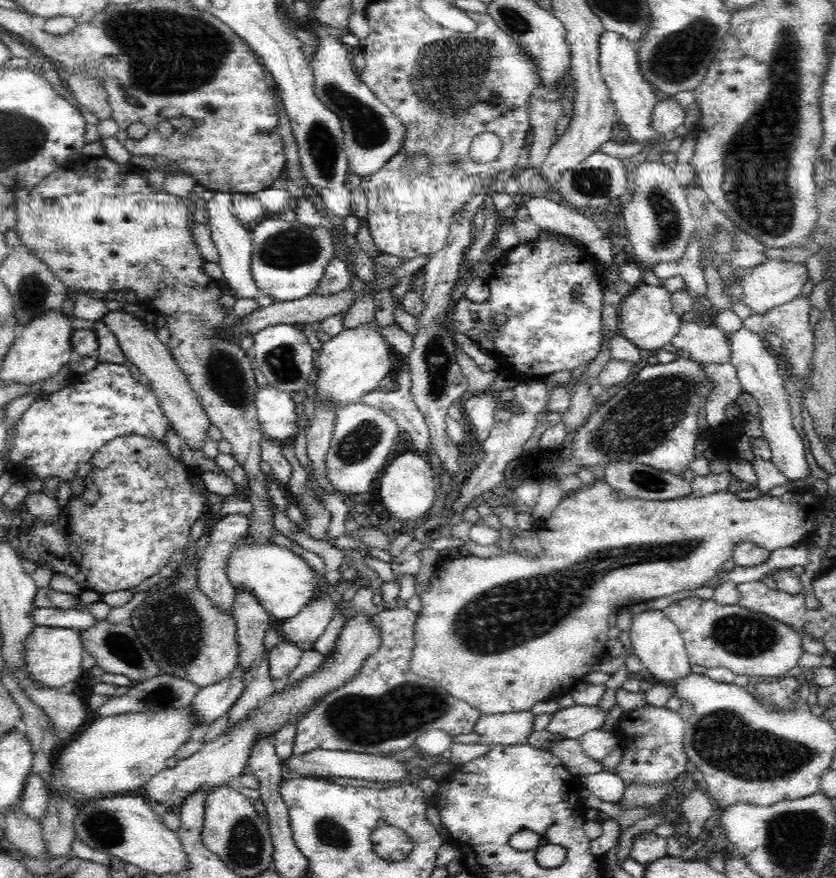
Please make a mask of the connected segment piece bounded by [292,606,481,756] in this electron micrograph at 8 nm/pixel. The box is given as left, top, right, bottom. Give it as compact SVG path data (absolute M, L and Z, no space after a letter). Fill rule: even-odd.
M404 606L392 610L383 608L382 612L374 615L372 625L380 628L380 648L364 660L354 680L348 680L344 686L340 686L340 690L324 695L299 718L292 754L306 756L308 752L316 752L316 750L338 750L386 756L414 746L416 738L428 730L442 730L450 736L473 732L481 712L471 704L448 694L443 687L438 686L431 679L416 676L410 669L409 662L412 660L415 644L414 627L418 617L419 614L412 613Z

